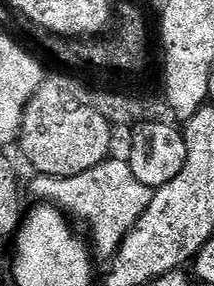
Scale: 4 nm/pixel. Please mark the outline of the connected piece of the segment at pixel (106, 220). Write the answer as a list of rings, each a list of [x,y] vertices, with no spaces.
[[[109,159],[90,171],[82,171],[82,175],[69,177],[33,176],[32,193],[40,203],[51,203],[63,209],[69,218],[77,222],[84,221],[88,228],[91,248],[97,258],[111,259],[116,256],[126,235],[142,219],[146,207],[150,207],[150,199],[154,192],[146,183],[142,183],[130,171],[127,160]]]

